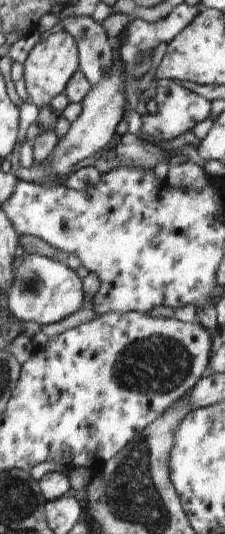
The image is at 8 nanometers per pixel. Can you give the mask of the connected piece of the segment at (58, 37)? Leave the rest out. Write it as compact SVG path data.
M65 30L52 33L48 39L40 41L34 45L30 55L24 63L24 80L26 80L26 90L33 105L39 109L49 106L54 98L65 92L66 87L73 80L73 76L78 72L78 51L76 51L77 41Z

